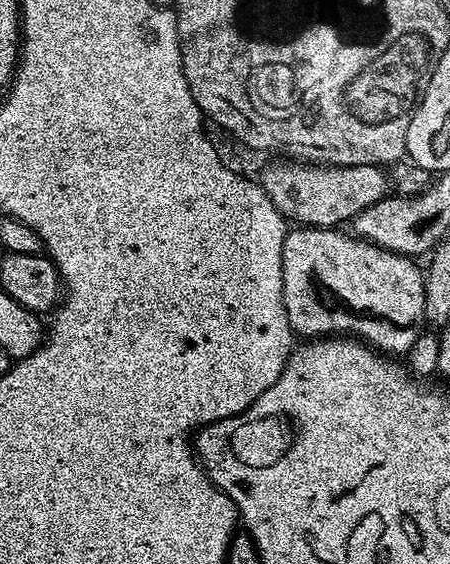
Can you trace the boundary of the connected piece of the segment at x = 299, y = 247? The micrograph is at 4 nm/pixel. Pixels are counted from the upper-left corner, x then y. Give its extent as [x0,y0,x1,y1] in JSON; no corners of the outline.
[283,226,425,355]

